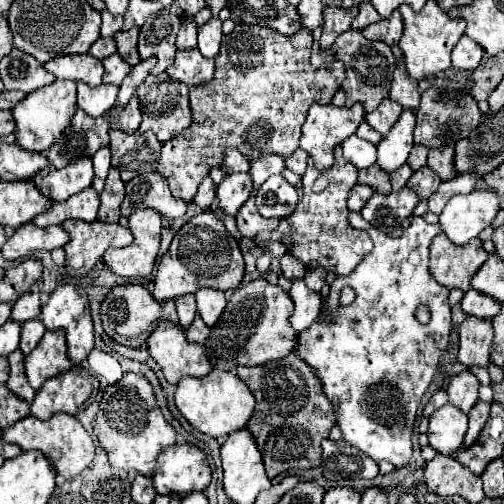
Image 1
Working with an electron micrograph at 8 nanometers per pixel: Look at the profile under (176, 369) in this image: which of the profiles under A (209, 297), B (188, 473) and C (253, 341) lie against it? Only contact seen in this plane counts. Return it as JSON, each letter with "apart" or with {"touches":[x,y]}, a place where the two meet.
{"A":"apart","B":"apart","C":{"touches":[207,356]}}

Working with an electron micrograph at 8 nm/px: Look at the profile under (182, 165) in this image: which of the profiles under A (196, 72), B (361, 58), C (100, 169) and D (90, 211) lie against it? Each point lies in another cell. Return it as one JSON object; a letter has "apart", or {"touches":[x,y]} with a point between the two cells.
{"A":{"touches":[210,78]},"B":{"touches":[344,69]},"C":"apart","D":"apart"}

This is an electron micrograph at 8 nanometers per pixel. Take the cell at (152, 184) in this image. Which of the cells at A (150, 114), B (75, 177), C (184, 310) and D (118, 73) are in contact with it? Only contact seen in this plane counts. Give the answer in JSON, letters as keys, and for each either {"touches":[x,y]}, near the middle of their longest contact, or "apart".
{"A":"apart","B":"apart","C":"apart","D":"apart"}

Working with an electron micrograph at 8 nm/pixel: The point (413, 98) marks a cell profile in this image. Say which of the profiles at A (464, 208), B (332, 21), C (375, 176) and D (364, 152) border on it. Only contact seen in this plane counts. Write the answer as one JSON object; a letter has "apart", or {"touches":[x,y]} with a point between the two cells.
{"A":"apart","B":"apart","C":"apart","D":"apart"}

